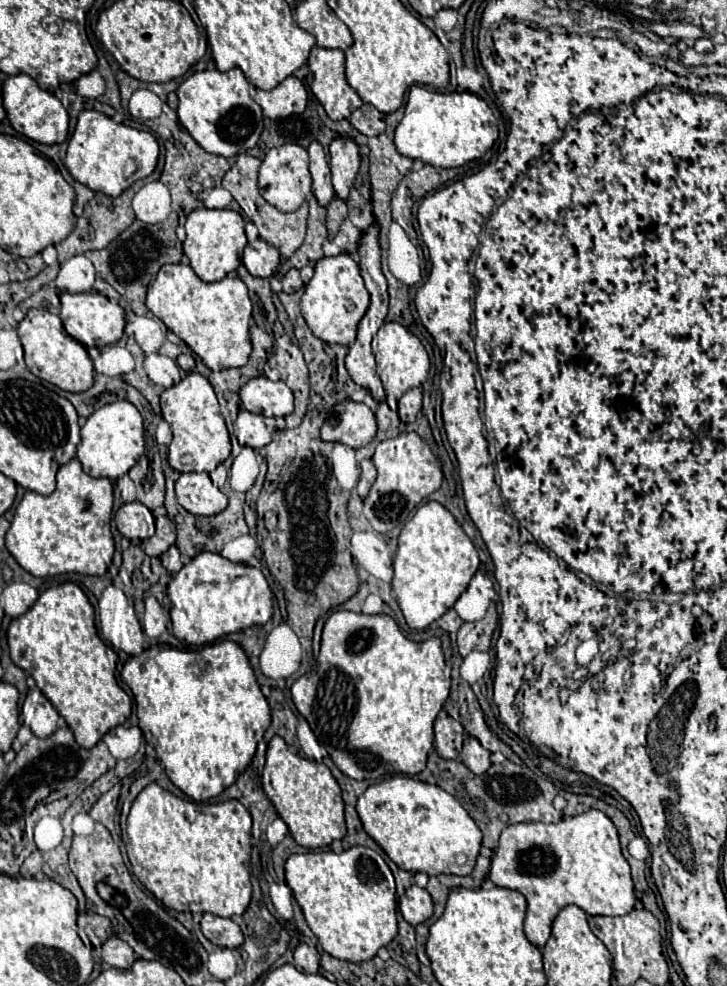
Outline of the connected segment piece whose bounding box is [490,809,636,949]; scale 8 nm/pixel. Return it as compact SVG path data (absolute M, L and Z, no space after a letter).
M586 811L576 817L562 819L560 823L516 823L508 825L500 835L500 845L492 857L490 881L498 887L520 891L528 901L524 919L524 933L532 945L542 949L550 937L554 917L566 905L580 905L588 915L626 915L634 909L634 885L630 879L630 865L622 855L618 831L602 811Z

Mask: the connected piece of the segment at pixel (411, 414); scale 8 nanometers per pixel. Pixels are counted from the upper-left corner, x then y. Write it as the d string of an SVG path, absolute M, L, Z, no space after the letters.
M414 387L410 391L406 391L400 399L398 399L398 415L404 423L412 423L418 415L418 411L422 409L422 389Z

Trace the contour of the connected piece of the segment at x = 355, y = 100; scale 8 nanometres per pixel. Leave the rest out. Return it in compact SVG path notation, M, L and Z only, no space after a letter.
M312 47L308 57L308 87L334 121L348 119L362 105L358 93L346 83L344 53L340 49Z

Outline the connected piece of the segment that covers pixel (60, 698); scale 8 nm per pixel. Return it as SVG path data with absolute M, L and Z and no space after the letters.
M62 583L46 589L38 597L34 607L30 607L22 617L16 617L8 627L8 647L12 661L34 677L38 689L64 717L80 747L92 749L110 729L122 725L130 717L132 701L126 695L126 691L118 685L115 677L118 656L98 637L94 609L76 583Z

